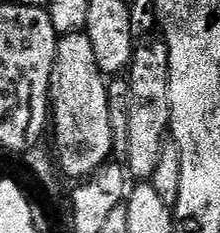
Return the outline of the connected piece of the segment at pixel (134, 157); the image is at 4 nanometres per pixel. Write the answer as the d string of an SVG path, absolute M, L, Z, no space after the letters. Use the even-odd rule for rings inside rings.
M147 39L143 45L142 43L136 44L135 54L131 60L129 66L129 74L131 73L131 106L127 109L127 161L125 160L125 169L132 178L138 179L140 182L150 182L152 175L157 171L157 163L161 159L161 151L163 146L169 137L169 130L171 127L171 104L169 103L169 51L167 50L167 43L162 39L156 39L156 41L149 41L153 39Z

